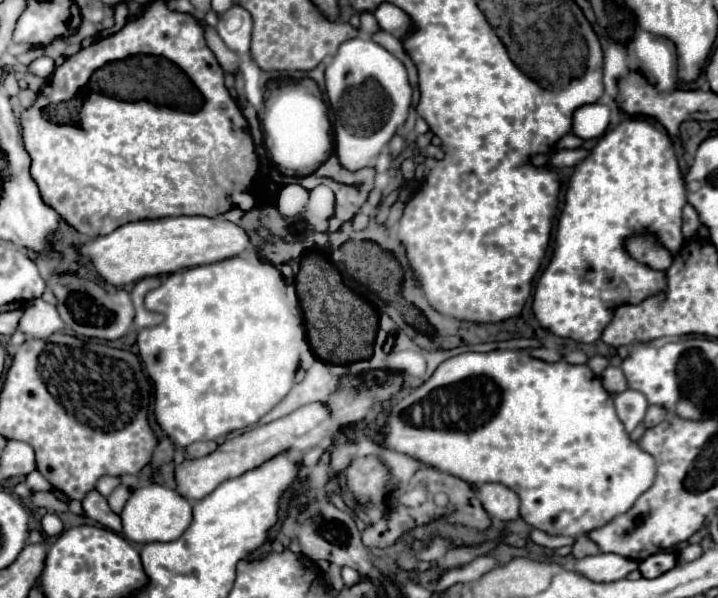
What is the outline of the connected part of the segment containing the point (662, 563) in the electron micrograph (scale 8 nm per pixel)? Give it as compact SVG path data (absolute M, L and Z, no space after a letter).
M660 552L660 554L654 554L654 556L646 558L644 562L640 562L640 572L644 578L658 578L664 572L668 572L670 568L674 568L674 564L676 564L674 552Z

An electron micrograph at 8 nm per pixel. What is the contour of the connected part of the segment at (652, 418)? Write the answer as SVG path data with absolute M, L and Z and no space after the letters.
M648 406L648 412L646 412L646 418L644 418L644 424L646 424L646 428L652 428L652 426L660 424L666 416L668 416L668 412L662 410L662 406Z

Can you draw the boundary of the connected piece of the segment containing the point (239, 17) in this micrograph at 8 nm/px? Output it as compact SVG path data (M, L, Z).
M232 6L220 16L220 22L216 26L218 34L226 42L228 48L232 48L238 54L246 54L250 50L250 34L252 34L252 18L250 12L242 6Z

